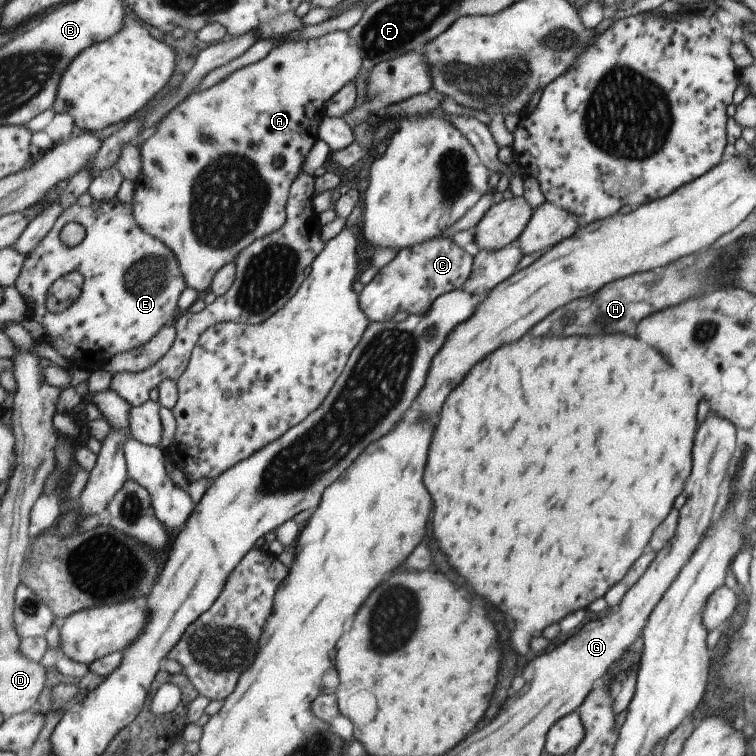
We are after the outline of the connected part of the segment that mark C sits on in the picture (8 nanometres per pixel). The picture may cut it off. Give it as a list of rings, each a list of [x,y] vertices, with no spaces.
[[[439,237],[401,249],[360,293],[363,312],[372,321],[382,323],[392,321],[401,311],[409,315],[424,315],[440,296],[461,289],[470,279],[473,267],[474,256],[450,238]]]

